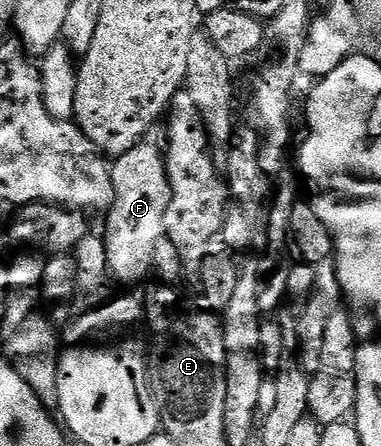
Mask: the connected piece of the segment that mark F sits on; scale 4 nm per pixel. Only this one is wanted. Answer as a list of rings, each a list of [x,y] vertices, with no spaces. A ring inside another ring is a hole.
[[[152,129],[129,149],[129,153],[118,156],[111,163],[113,177],[113,193],[115,200],[110,211],[106,212],[107,231],[105,230],[105,249],[109,257],[112,280],[119,283],[139,283],[153,271],[153,253],[157,249],[157,241],[165,238],[163,226],[165,213],[171,200],[171,186],[167,176],[167,133],[163,129]]]

